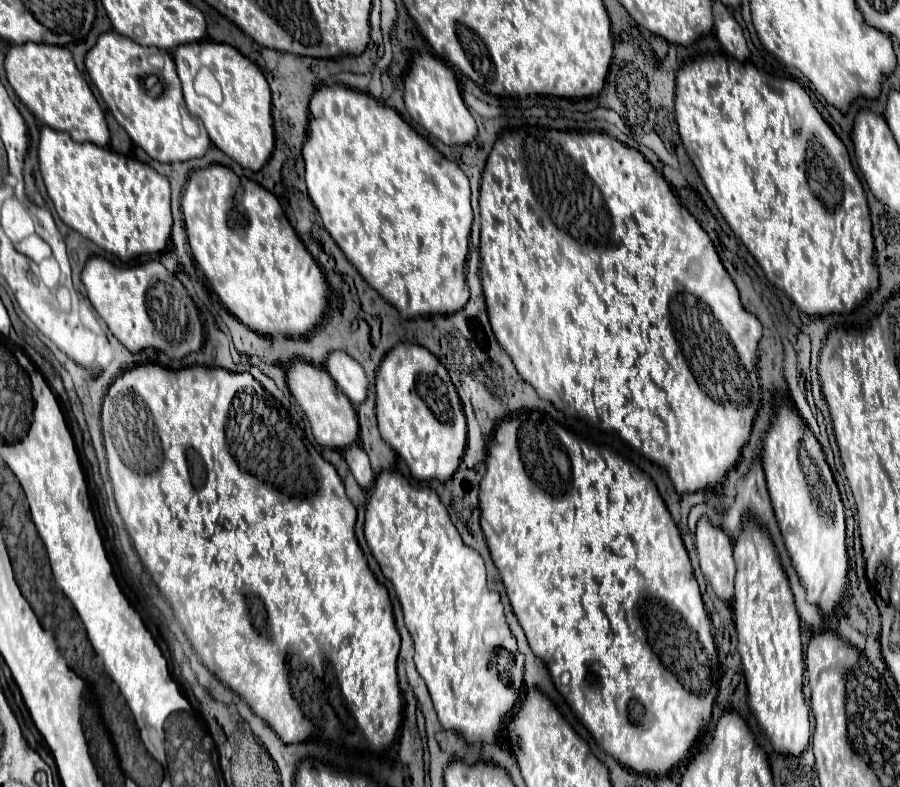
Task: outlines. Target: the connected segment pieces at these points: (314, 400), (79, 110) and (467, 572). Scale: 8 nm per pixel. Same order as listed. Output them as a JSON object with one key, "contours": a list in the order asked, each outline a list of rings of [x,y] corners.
{"contours":[[[[293,362],[287,370],[287,386],[295,396],[297,404],[303,408],[311,424],[313,436],[321,446],[327,446],[333,450],[345,450],[357,440],[357,434],[359,434],[357,414],[349,398],[335,386],[333,378],[327,374],[325,368],[311,366],[309,362]]],[[[19,44],[11,46],[5,58],[7,80],[19,100],[53,130],[65,130],[77,142],[91,142],[105,148],[109,144],[109,130],[105,114],[93,96],[89,84],[77,70],[73,56],[67,48],[49,46],[49,44]]],[[[389,470],[379,474],[375,486],[369,490],[365,540],[379,562],[381,572],[395,586],[403,618],[415,646],[413,660],[429,688],[441,726],[461,734],[467,744],[493,744],[505,718],[515,708],[515,690],[507,690],[507,686],[489,672],[487,654],[491,654],[491,646],[495,646],[495,642],[499,642],[499,646],[507,646],[507,650],[515,654],[517,642],[505,620],[499,594],[489,592],[487,588],[481,554],[461,540],[445,506],[431,488],[415,488],[403,474]]]]}

